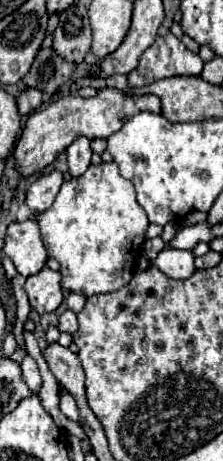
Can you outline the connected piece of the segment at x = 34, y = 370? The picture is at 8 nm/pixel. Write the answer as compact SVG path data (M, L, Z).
M26 354L24 362L22 362L22 378L26 382L26 386L32 390L32 392L38 392L40 386L42 386L42 378L40 378L40 372L38 372L38 366L34 362L32 356Z

